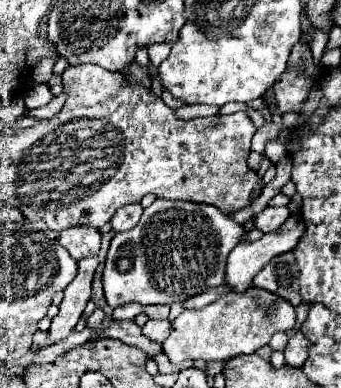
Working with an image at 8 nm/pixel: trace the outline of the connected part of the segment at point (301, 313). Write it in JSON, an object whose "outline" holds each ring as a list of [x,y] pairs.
{"outline":[[[301,303],[296,309],[296,324],[294,329],[287,332],[287,335],[291,337],[294,333],[300,330],[302,324],[308,316],[308,311],[310,309],[310,303]]]}

